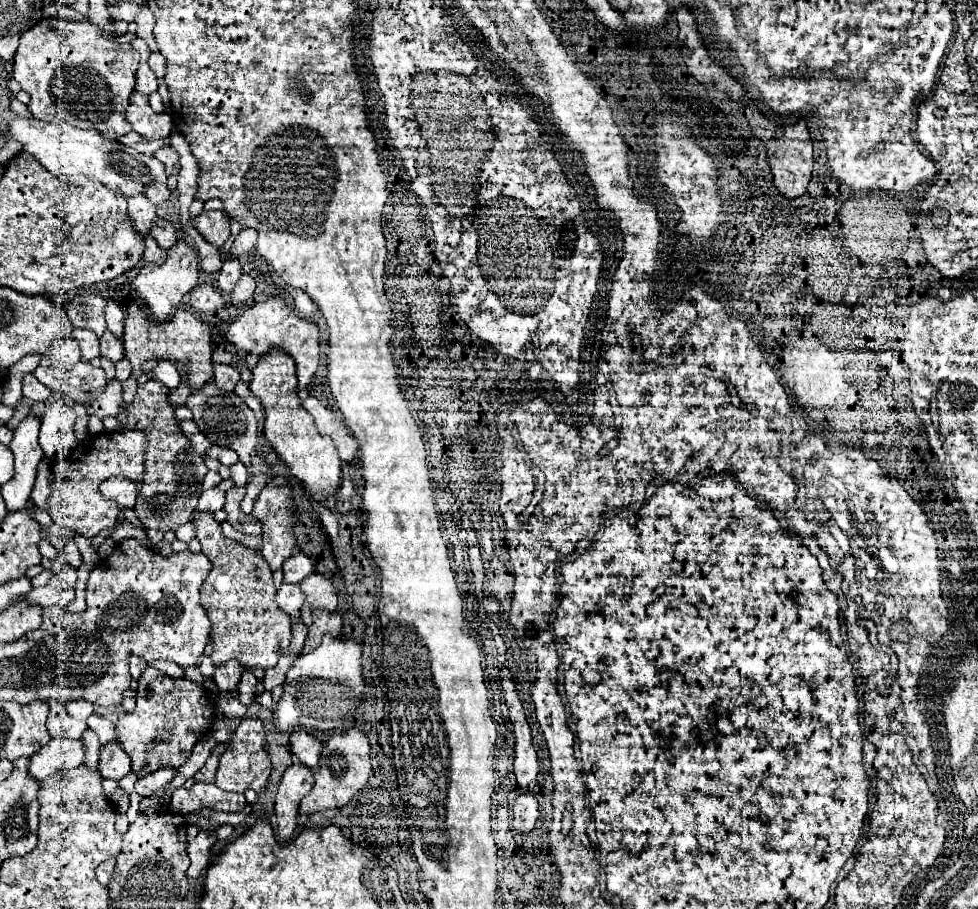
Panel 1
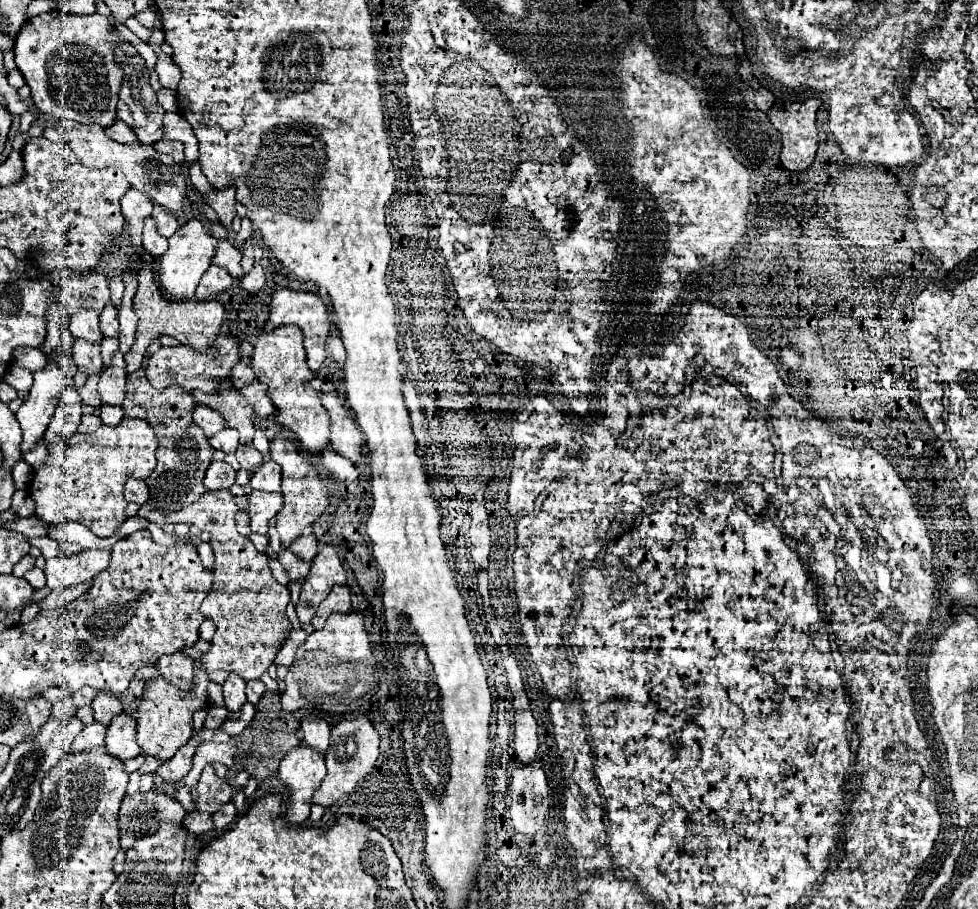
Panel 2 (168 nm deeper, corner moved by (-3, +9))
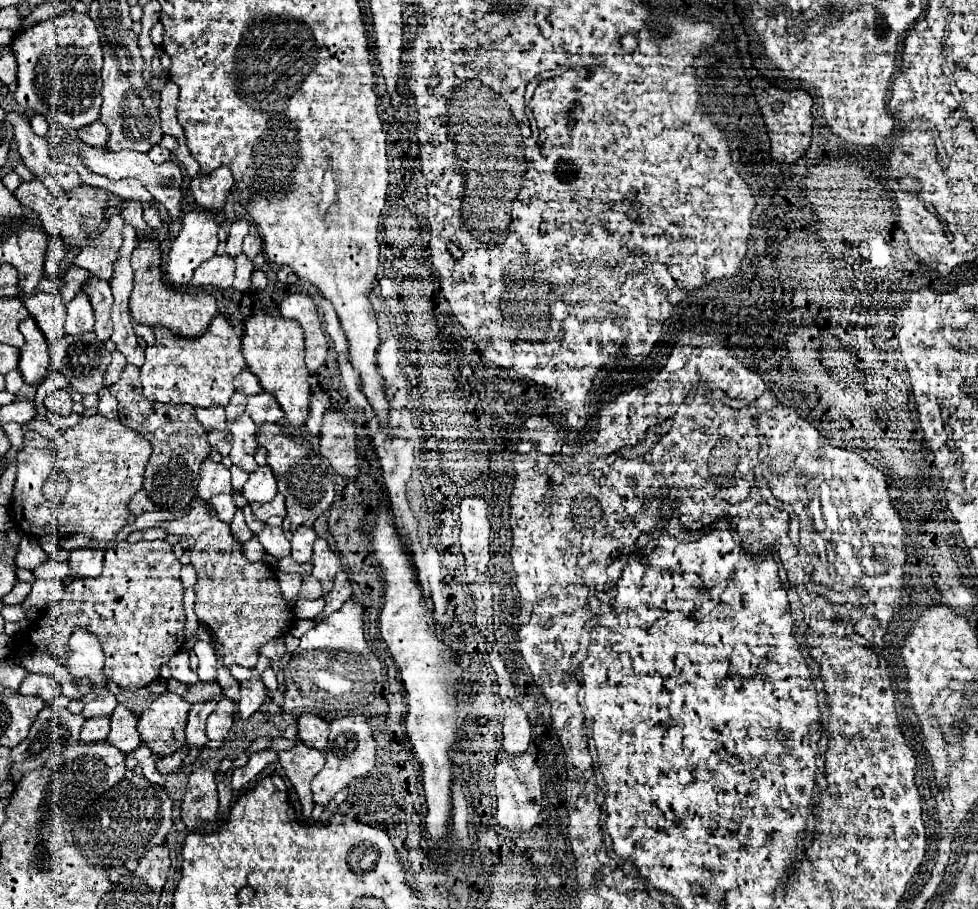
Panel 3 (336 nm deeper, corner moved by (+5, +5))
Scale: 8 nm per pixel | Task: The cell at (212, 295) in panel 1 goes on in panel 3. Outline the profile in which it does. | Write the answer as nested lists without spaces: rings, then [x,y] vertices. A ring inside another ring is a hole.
[[[213,256],[211,260],[203,262],[191,280],[191,286],[197,288],[217,288],[217,290],[225,290],[231,286],[233,280],[233,272],[235,272],[235,262],[231,256]]]

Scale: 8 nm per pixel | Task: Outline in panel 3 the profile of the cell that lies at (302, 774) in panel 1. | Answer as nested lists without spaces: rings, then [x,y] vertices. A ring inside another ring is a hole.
[[[295,744],[293,748],[279,752],[279,764],[285,770],[287,778],[291,780],[291,784],[299,796],[303,816],[309,818],[313,812],[313,806],[315,806],[309,784],[311,784],[313,776],[323,768],[325,756],[311,746]]]

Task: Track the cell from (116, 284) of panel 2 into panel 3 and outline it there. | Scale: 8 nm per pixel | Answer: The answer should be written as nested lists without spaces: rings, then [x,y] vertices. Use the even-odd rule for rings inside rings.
[[[113,214],[107,220],[107,228],[97,238],[93,238],[75,256],[73,262],[79,268],[89,270],[95,278],[109,280],[111,278],[111,264],[115,262],[115,252],[119,250],[119,244],[121,244],[121,228],[123,228],[121,214]]]

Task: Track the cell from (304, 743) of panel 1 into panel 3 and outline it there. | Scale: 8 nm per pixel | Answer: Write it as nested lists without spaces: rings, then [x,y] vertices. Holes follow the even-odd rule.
[[[303,714],[297,720],[297,728],[299,728],[299,740],[311,748],[317,748],[319,752],[325,750],[327,746],[327,736],[329,736],[329,724],[315,716],[315,714]]]

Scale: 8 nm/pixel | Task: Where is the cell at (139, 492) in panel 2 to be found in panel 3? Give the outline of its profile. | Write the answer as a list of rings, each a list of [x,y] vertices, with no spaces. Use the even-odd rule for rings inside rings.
[[[139,490],[139,492],[129,500],[127,508],[129,508],[129,512],[131,512],[133,516],[141,516],[141,514],[145,514],[145,512],[153,512],[153,510],[157,510],[157,506],[145,496],[143,490]]]

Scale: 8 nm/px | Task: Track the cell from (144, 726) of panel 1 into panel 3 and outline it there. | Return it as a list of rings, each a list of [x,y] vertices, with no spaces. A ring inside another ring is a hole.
[[[173,692],[157,696],[139,714],[137,732],[155,756],[171,756],[185,744],[185,724],[191,704]]]

